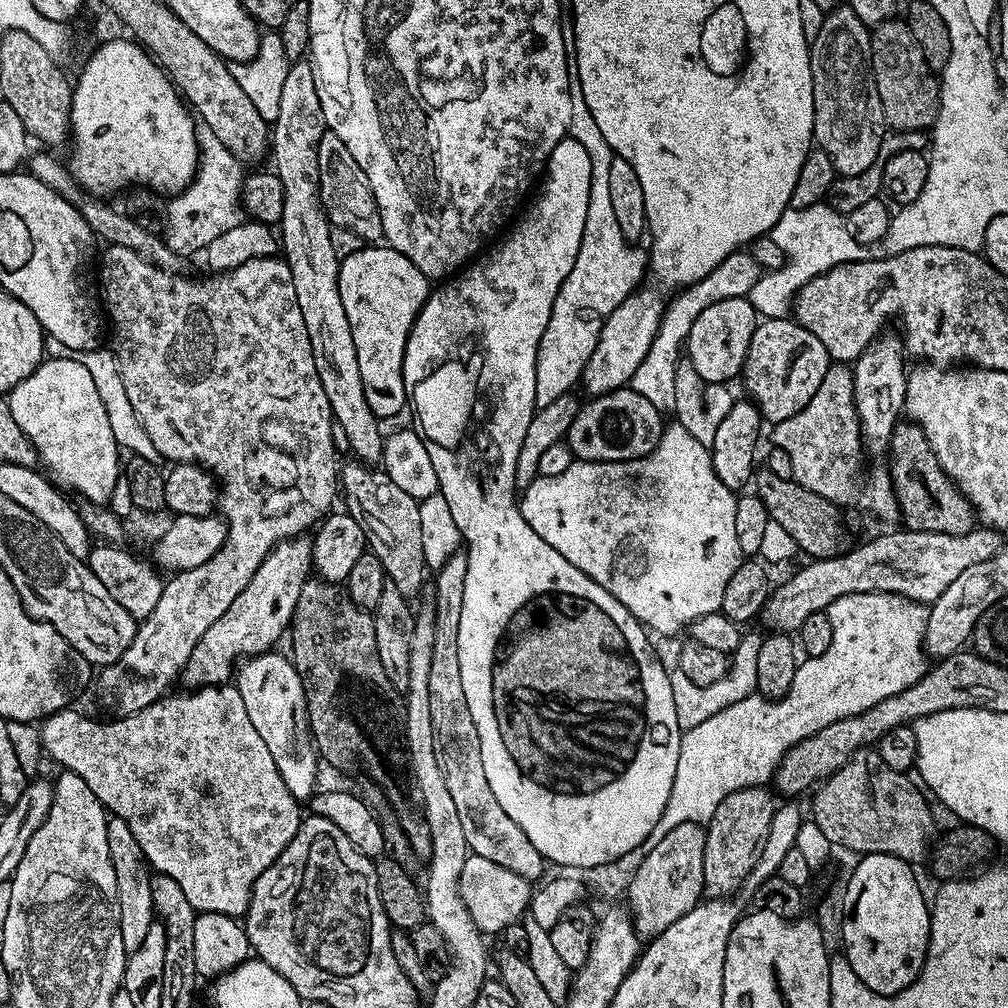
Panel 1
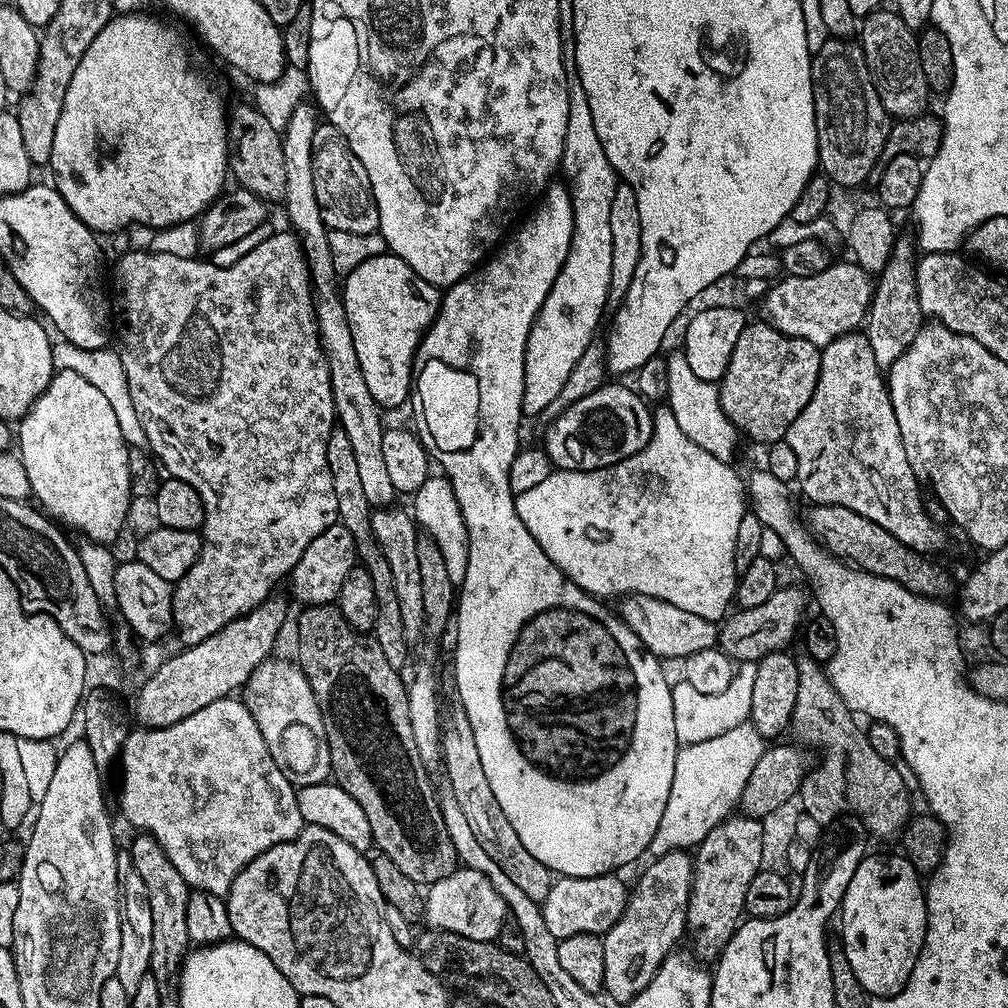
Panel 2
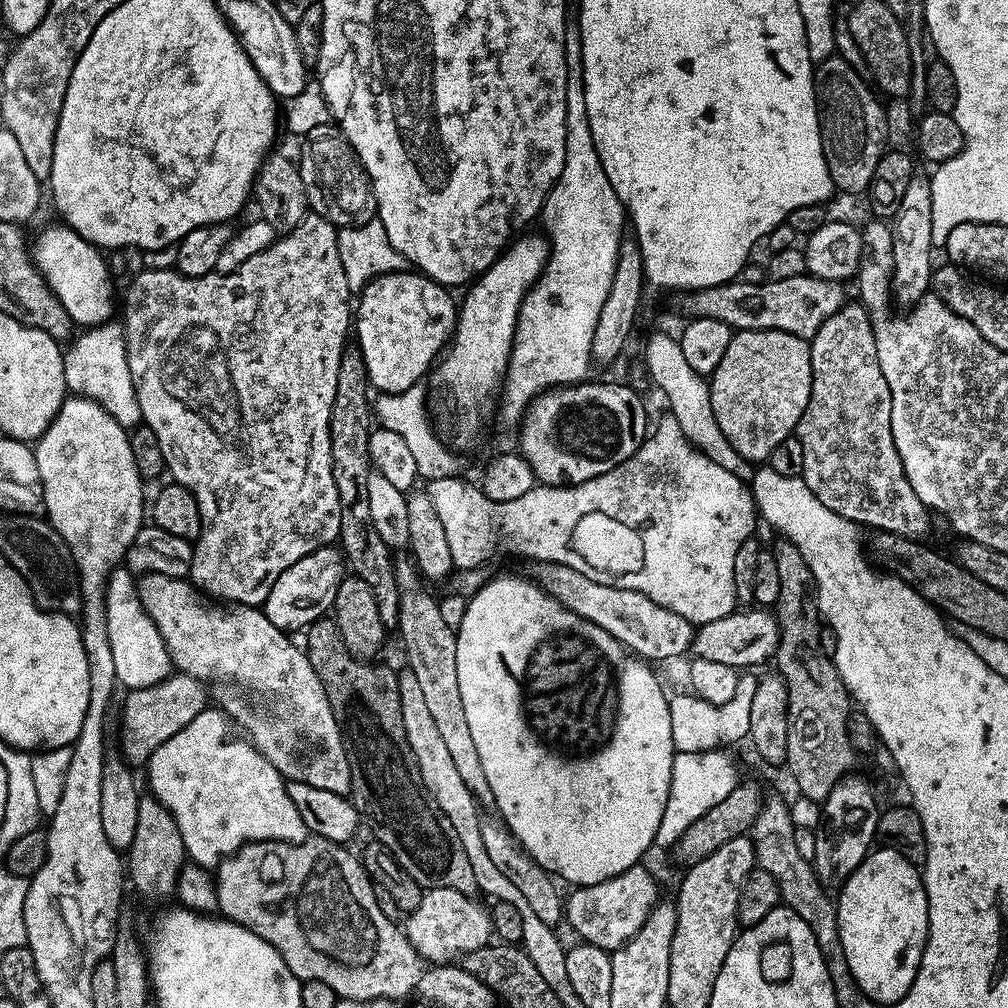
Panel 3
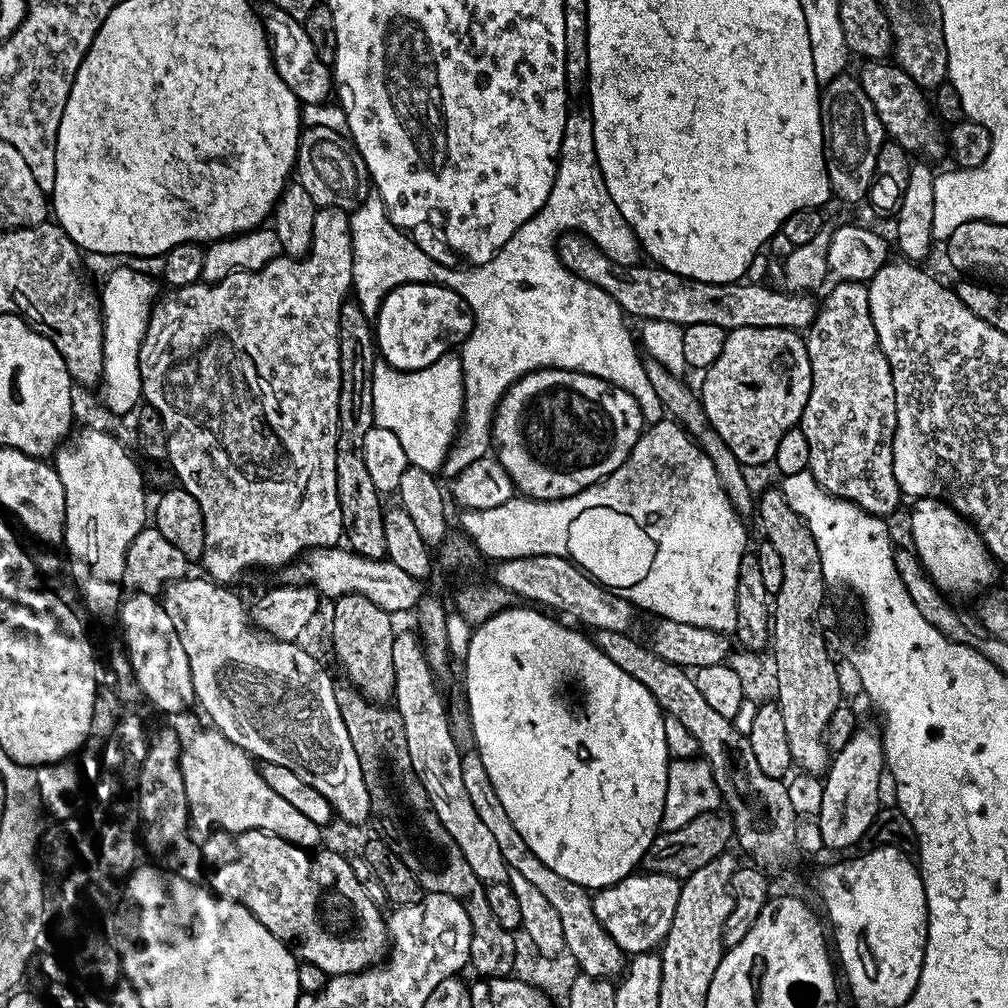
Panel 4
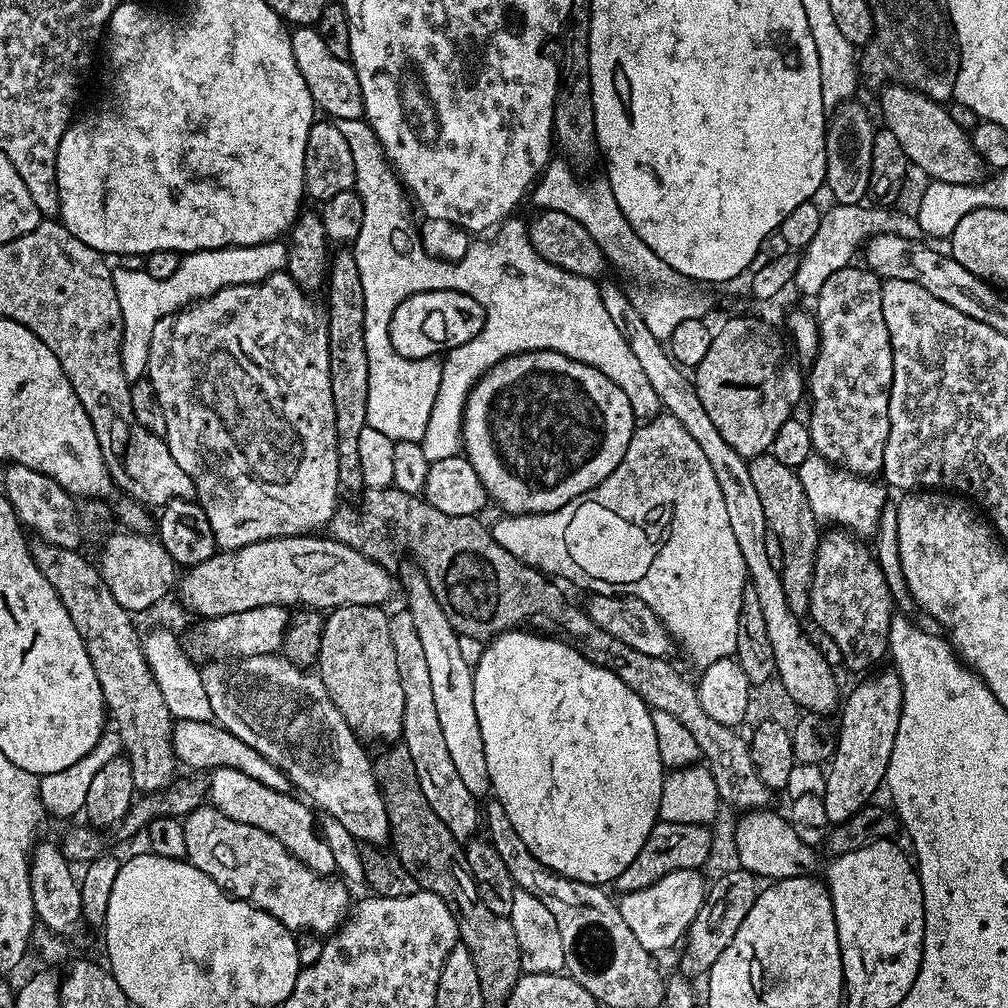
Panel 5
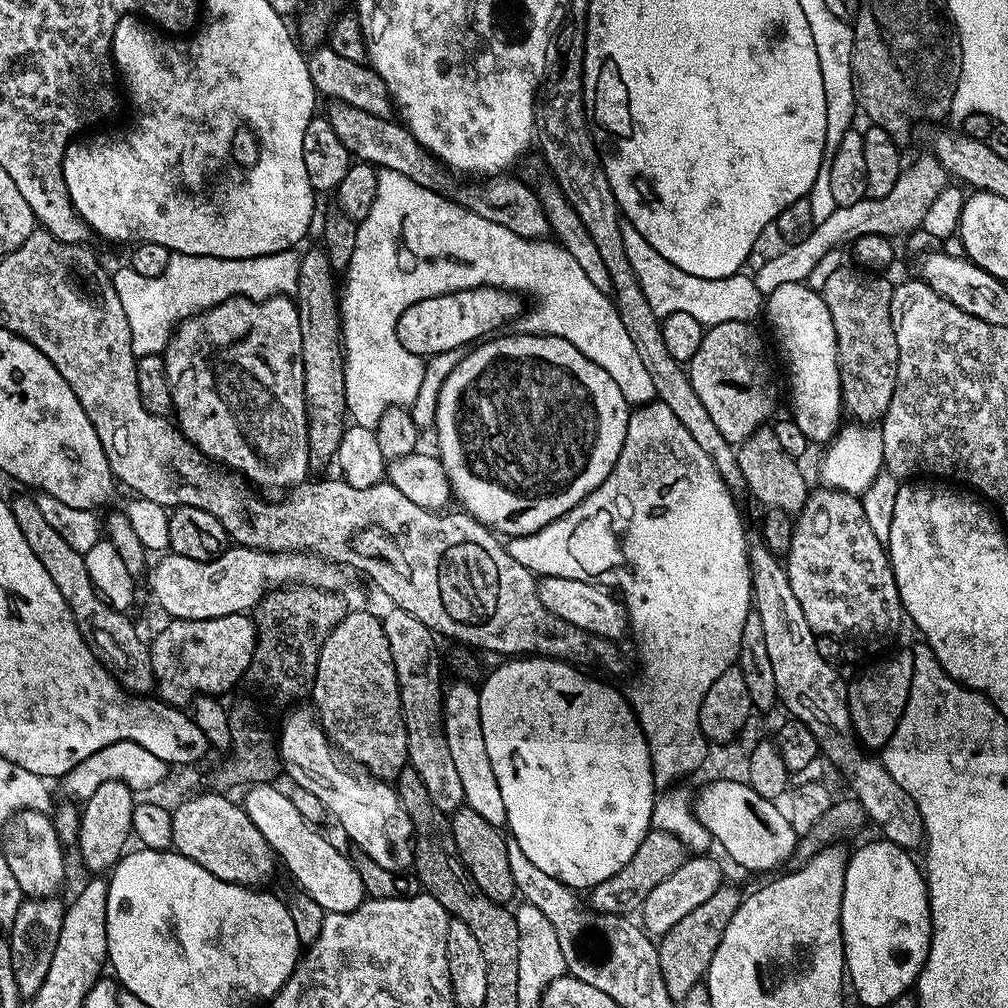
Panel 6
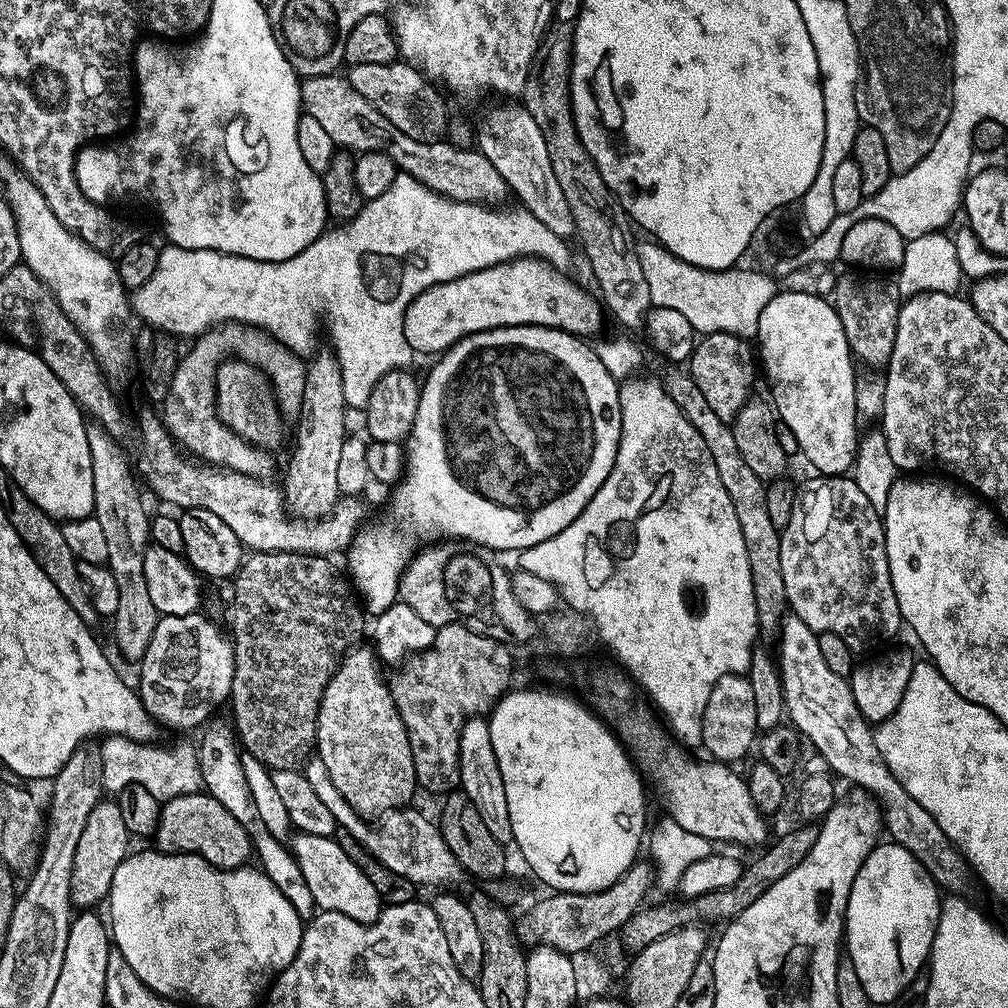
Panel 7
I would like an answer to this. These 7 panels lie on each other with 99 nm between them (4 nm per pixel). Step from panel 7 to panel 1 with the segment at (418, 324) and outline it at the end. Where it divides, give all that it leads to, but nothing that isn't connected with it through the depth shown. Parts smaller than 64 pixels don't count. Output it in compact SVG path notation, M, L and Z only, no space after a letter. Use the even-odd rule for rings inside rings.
M362 246L354 254L340 260L338 290L342 306L346 306L346 319L350 322L350 334L354 334L354 354L358 354L358 374L362 374L362 386L366 390L366 402L377 418L396 416L405 411L410 395L404 387L404 351L410 330L428 300L428 277L400 252L387 246Z

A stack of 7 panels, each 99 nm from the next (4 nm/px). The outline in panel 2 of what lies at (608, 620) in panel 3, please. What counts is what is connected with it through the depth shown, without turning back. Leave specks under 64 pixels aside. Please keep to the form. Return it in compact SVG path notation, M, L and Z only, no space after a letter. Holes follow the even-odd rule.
M624 598L619 601L618 615L642 642L648 652L661 661L683 661L685 656L695 654L698 650L710 650L718 644L718 624L715 620L701 618L698 614L690 614L690 610L682 610L678 606L670 606L670 602L650 600L647 598Z

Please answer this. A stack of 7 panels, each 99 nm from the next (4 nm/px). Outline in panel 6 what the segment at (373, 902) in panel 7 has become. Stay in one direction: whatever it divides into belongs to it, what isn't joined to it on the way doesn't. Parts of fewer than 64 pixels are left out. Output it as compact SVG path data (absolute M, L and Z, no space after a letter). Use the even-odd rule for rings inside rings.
M275 783L253 784L242 799L242 807L250 822L258 826L258 834L266 838L272 847L275 859L284 863L284 868L300 883L299 891L314 898L325 913L353 912L364 903L366 893L358 870L354 870L351 859L332 847L327 835L308 824L302 818L287 791L279 792Z

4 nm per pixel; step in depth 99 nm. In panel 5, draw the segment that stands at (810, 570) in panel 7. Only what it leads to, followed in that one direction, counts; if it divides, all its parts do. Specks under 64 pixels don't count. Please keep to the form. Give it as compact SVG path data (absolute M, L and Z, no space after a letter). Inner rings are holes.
M828 530L823 533L820 537L820 545L818 546L818 550L816 551L816 561L814 562L814 578L813 578L813 586L811 588L811 598L810 598L810 608L808 611L809 617L812 616L815 624L818 626L820 632L824 632L829 634L834 641L837 642L838 646L840 646L840 650L843 656L843 667L845 669L850 669L854 672L862 672L865 673L869 671L872 666L878 663L884 656L887 657L888 644L889 644L889 630L892 625L894 619L894 605L892 601L892 596L889 592L889 586L885 580L885 575L882 574L882 570L878 566L878 562L876 561L875 555L870 551L869 545L868 548L863 539L857 538L855 535L849 534L844 530Z

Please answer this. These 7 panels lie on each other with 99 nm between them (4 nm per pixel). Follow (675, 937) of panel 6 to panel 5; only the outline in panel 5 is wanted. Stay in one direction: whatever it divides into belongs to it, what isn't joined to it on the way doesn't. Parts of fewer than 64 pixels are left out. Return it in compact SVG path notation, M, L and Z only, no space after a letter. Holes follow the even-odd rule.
M735 870L720 876L716 881L711 881L707 889L702 906L688 927L686 945L688 949L680 960L679 971L689 977L703 977L718 962L718 954L734 942L734 934L738 934L738 926L742 926L746 914L750 914L750 906L754 906L756 893L758 891L758 877L752 872Z

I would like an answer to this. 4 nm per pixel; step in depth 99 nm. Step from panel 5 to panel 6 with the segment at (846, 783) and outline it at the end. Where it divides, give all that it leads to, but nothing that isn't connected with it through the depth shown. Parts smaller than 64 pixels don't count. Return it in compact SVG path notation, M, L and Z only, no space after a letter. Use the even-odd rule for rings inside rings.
M907 649L890 655L877 659L878 662L848 684L848 709L851 712L852 728L856 732L857 741L868 750L883 749L888 743L909 700L914 670L913 651Z

